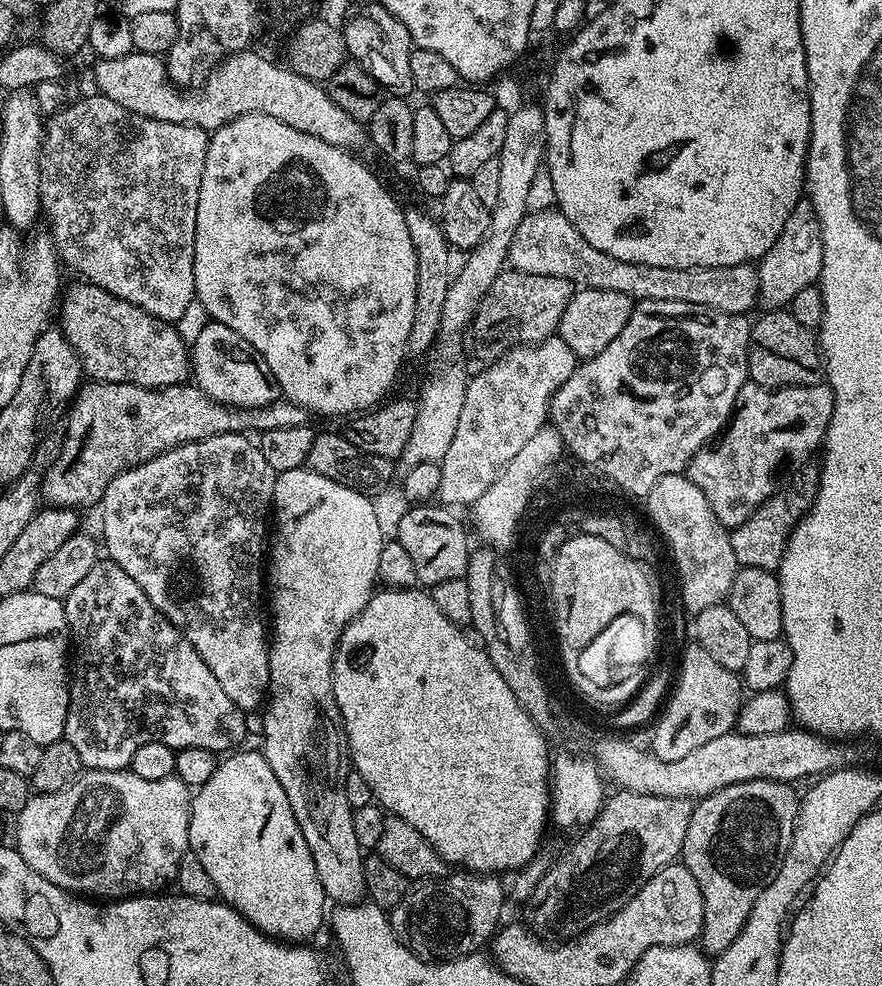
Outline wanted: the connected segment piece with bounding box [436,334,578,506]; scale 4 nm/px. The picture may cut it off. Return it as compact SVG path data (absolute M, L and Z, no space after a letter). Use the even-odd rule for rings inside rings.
M558 334L536 344L509 348L503 355L477 376L475 373L466 386L462 414L458 414L458 430L454 430L450 450L446 450L439 461L442 482L436 494L441 505L472 506L482 497L514 454L540 427L549 423L548 405L552 395L574 374L578 363L578 357Z

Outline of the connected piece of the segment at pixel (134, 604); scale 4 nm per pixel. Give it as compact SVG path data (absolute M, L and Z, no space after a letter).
M111 558L97 559L94 570L65 596L71 643L74 645L74 671L68 689L68 713L64 739L78 750L85 769L93 772L118 772L127 769L138 746L162 742L174 749L201 748L228 754L243 740L244 712L230 702L218 678L188 641L181 629L156 611L150 598Z

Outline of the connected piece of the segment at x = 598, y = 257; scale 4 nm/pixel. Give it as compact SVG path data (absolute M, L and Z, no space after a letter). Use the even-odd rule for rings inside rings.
M559 210L529 212L522 218L522 224L514 230L514 242L510 242L508 247L507 263L518 272L566 278L580 288L614 290L631 296L636 302L686 302L724 312L727 316L751 313L751 308L757 307L760 298L758 274L751 263L713 268L671 268L622 262L590 246L590 242L578 234L576 227Z

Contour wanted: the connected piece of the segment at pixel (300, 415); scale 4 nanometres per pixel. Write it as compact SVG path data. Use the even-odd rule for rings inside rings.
M88 382L75 393L74 399L72 408L76 417L68 424L60 453L48 469L43 469L40 481L43 503L54 508L81 510L91 504L99 505L106 486L114 482L119 472L153 460L171 448L231 432L259 434L288 429L308 424L310 420L309 412L291 400L280 398L264 408L231 408L212 400L192 382L165 388Z

